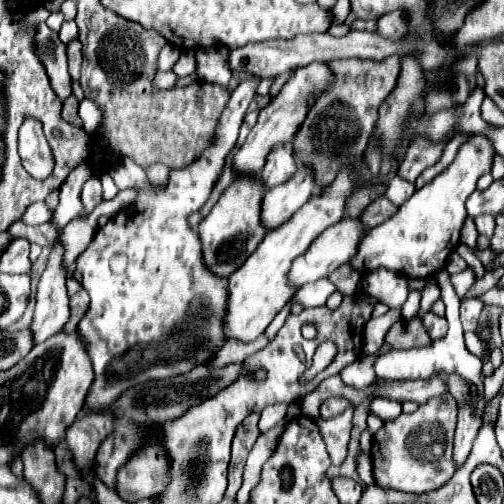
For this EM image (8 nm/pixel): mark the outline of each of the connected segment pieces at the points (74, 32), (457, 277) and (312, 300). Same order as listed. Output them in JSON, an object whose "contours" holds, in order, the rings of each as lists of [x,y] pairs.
{"contours":[[[[74,20],[64,21],[60,28],[60,32],[58,32],[58,36],[60,36],[60,40],[62,40],[64,44],[68,44],[68,42],[72,42],[72,40],[78,38],[78,33],[79,30]]],[[[466,268],[466,270],[460,272],[460,274],[452,274],[452,284],[454,284],[454,288],[456,288],[456,292],[458,292],[460,298],[466,296],[466,292],[468,292],[470,286],[474,284],[474,280],[476,280],[476,274],[474,274],[472,268]]],[[[324,278],[324,280],[318,280],[314,284],[306,284],[298,290],[298,296],[294,298],[294,302],[300,302],[304,308],[312,308],[312,306],[322,306],[326,304],[328,296],[334,292],[334,284]]]]}

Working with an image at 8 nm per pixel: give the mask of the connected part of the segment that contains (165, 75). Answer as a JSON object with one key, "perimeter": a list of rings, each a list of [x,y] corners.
{"perimeter":[[[171,70],[168,72],[158,72],[158,76],[154,76],[152,78],[152,88],[154,90],[168,90],[168,88],[172,88],[178,77]]]}

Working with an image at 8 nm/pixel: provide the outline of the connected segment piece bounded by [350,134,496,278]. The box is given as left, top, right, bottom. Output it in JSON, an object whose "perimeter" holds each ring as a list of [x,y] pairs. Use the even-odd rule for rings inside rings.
{"perimeter":[[[484,134],[470,136],[470,140],[458,148],[454,162],[442,174],[416,190],[390,220],[366,232],[354,260],[350,262],[354,270],[368,274],[370,270],[386,268],[402,272],[408,278],[430,278],[444,268],[448,256],[460,244],[460,230],[466,220],[464,200],[468,200],[476,190],[478,178],[492,170],[494,156],[496,150]]]}

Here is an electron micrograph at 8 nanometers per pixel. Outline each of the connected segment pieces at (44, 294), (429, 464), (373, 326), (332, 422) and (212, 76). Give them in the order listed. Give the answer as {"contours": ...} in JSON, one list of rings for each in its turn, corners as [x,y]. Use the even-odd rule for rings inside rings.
{"contours":[[[[60,236],[54,240],[46,270],[38,282],[36,292],[36,312],[32,322],[34,342],[44,342],[64,328],[68,322],[68,292],[66,292],[66,268],[64,268],[64,248]]],[[[456,373],[449,376],[447,384],[453,398],[448,394],[436,400],[428,400],[428,404],[422,404],[416,412],[400,414],[396,420],[384,422],[378,434],[374,434],[370,454],[376,484],[420,494],[440,488],[454,476],[456,466],[452,460],[452,448],[456,430],[456,408],[460,407],[460,402],[468,395],[469,388]]],[[[390,309],[380,318],[372,318],[364,328],[364,352],[376,354],[384,344],[384,336],[394,322],[401,319],[401,310]]],[[[350,404],[342,412],[342,416],[316,418],[316,424],[322,432],[322,438],[326,442],[326,448],[328,448],[328,454],[330,454],[334,466],[340,466],[346,458],[350,430],[352,430],[352,414],[354,414],[354,404]]],[[[217,45],[213,50],[197,49],[195,52],[196,72],[200,81],[218,82],[224,88],[228,86],[232,72],[228,63],[229,51],[225,46]]]]}

